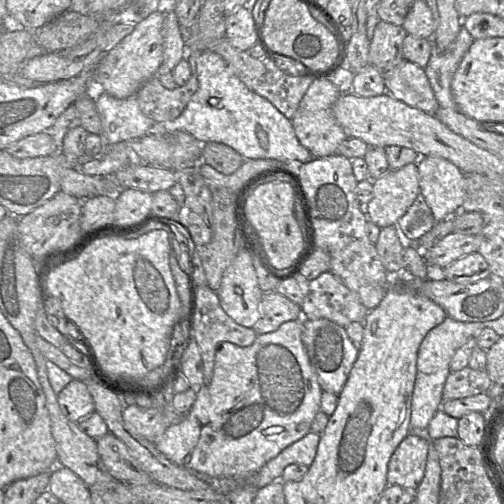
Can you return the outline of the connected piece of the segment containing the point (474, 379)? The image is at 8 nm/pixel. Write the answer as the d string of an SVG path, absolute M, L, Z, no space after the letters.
M469 366L457 372L450 372L444 389L443 400L466 398L485 393L493 385L486 370L474 370Z

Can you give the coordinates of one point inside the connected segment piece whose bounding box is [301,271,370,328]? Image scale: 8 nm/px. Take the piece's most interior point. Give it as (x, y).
(328, 298)

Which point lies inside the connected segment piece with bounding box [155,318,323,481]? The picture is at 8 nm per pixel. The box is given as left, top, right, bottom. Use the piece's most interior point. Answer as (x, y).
(262, 398)

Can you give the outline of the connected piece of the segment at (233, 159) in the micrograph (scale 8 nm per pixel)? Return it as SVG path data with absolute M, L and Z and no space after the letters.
M207 142L202 143L201 162L221 174L231 175L243 165L244 157L226 144Z

